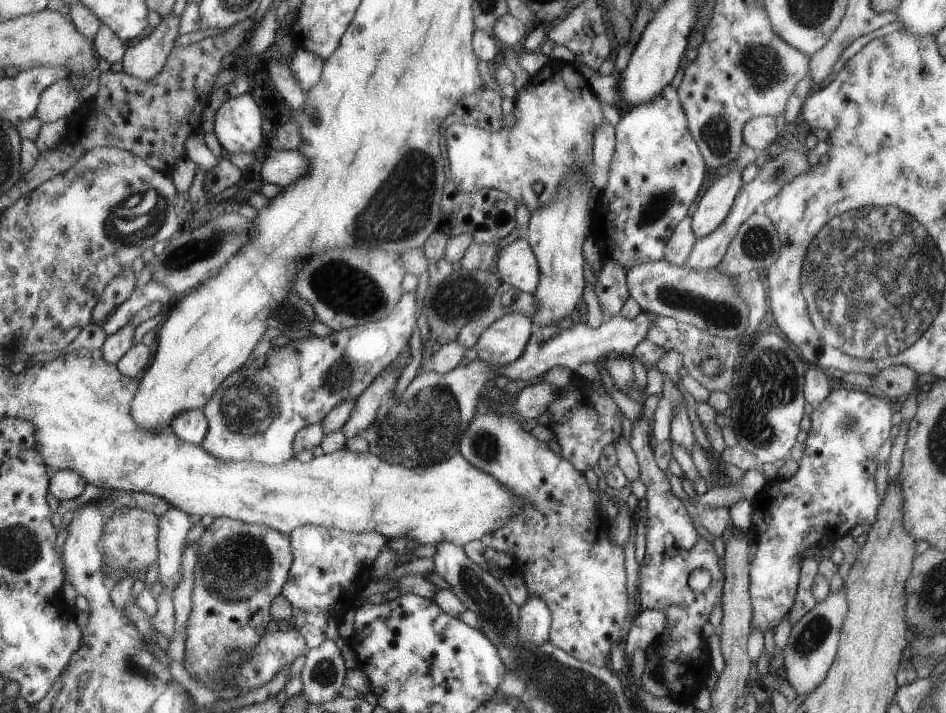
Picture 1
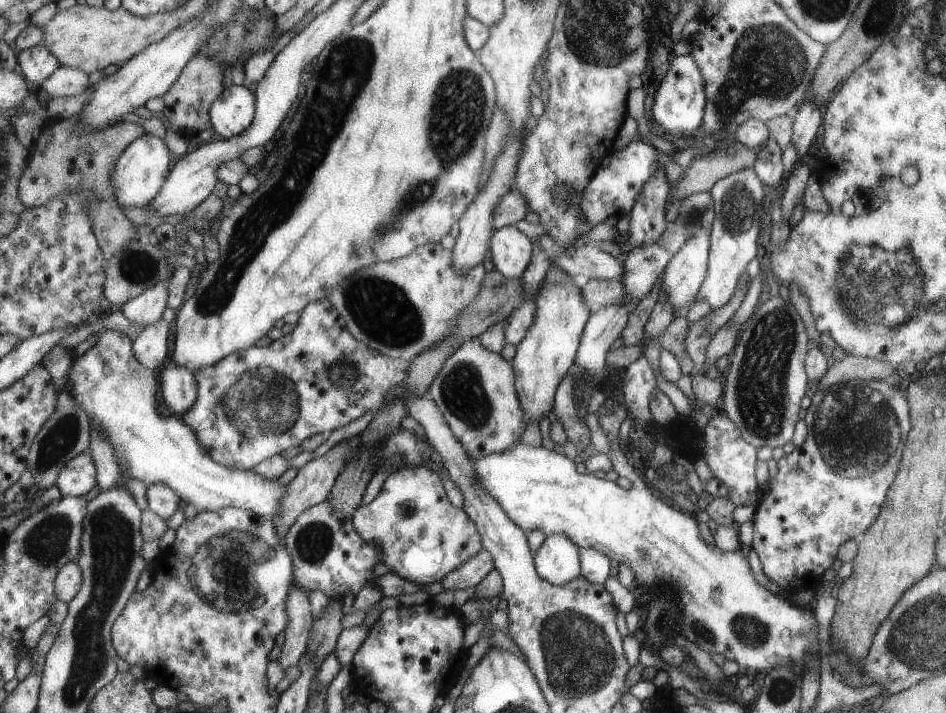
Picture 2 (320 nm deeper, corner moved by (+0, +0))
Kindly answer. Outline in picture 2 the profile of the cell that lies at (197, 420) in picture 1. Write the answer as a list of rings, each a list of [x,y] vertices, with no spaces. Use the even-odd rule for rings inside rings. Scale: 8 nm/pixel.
[[[167,363],[160,379],[164,402],[173,412],[186,413],[199,396],[199,385],[195,372],[185,365]]]

